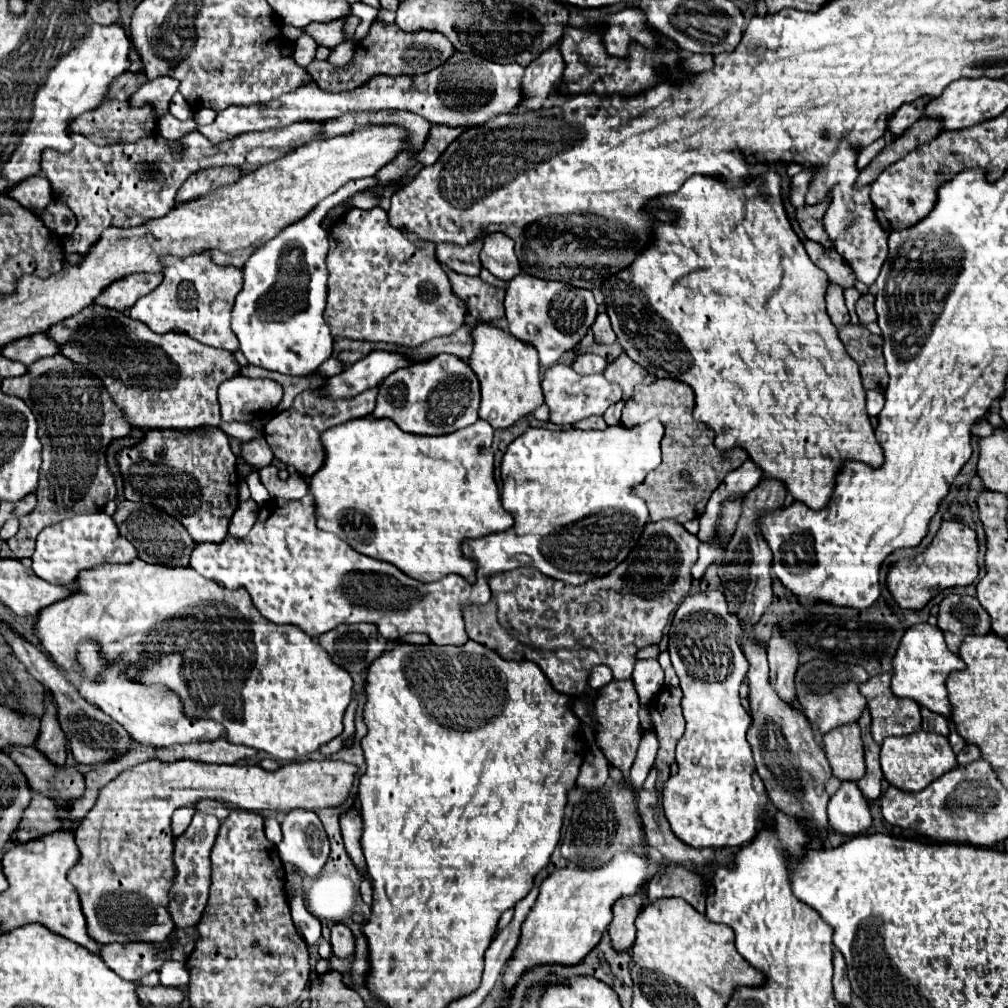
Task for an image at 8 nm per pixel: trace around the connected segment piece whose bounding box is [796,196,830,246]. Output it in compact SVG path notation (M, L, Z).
M830 196L816 206L802 206L802 208L796 210L796 220L798 220L802 232L806 234L806 238L810 238L810 240L814 240L822 246L830 242L830 238L824 230L824 224L822 224L822 218L826 214L828 204L830 204Z

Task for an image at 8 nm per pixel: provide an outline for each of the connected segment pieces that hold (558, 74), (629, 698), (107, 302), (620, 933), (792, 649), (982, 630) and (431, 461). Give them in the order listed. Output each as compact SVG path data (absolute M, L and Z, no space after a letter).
M558 44L550 46L548 50L544 50L524 72L524 82L522 82L522 88L524 88L524 96L526 96L526 110L540 110L542 102L548 98L548 94L554 90L554 84L562 78L562 54L558 52Z
M612 680L610 684L598 690L594 700L592 718L596 722L596 732L594 732L596 746L606 756L608 764L620 768L622 772L630 772L636 756L636 748L642 738L638 710L640 710L640 702L638 702L638 694L634 692L632 680Z
M134 274L110 284L100 296L98 304L114 310L130 308L138 298L152 292L162 282L162 274Z
M642 888L642 892L636 892L634 896L624 896L622 900L614 902L614 918L610 922L610 936L612 936L612 944L616 950L626 950L634 944L634 936L636 936L636 918L638 912L644 906L644 894L646 888Z
M774 632L768 640L768 664L770 664L770 684L782 696L784 702L792 704L796 698L794 676L798 668L798 648L792 640Z
M948 594L940 604L938 628L944 632L948 648L958 654L964 636L978 634L984 636L992 632L990 616L972 596Z
M358 418L358 420L350 420L346 424L334 426L328 432L322 434L322 446L326 450L326 462L324 466L310 478L310 492L316 498L316 516L318 516L318 528L324 532L332 532L338 538L342 538L344 542L348 542L356 552L394 564L398 570L410 574L410 578L414 580L422 580L422 582L434 582L440 580L446 574L458 574L462 576L466 582L474 584L476 580L476 566L472 564L472 560L468 560L466 556L462 556L462 542L468 538L480 538L492 532L502 532L508 530L514 524L514 518L510 516L510 512L506 512L502 508L502 500L500 500L500 492L496 492L496 482L494 482L494 452L492 452L492 436L494 436L494 428L484 422L478 420L474 426L464 428L462 432L452 432L450 436L412 436L406 434L402 430L398 430L398 426L392 420L378 420L378 418Z

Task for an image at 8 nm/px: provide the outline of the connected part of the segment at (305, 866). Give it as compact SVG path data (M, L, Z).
M290 810L284 820L282 820L282 842L278 844L278 852L280 858L284 862L292 862L298 866L300 872L308 874L308 876L316 876L322 866L328 860L328 852L330 852L330 844L328 844L328 836L320 824L320 818L310 812L310 810Z

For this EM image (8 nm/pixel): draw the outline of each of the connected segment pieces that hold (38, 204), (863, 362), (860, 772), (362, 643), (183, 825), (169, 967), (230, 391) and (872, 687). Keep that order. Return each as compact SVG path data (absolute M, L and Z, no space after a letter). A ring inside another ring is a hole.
M32 176L18 186L14 186L8 196L18 200L26 208L46 208L46 204L52 200L52 186L42 176Z
M848 324L840 328L840 340L846 352L858 362L864 388L884 392L888 374L882 356L882 336L874 336L866 326Z
M856 722L838 726L824 734L824 752L836 778L858 782L864 776L864 748Z
M342 624L322 634L318 642L350 674L362 672L386 650L386 638L378 636L374 624Z
M182 806L182 808L178 808L174 812L174 816L172 816L172 832L174 832L174 836L180 836L188 828L188 822L192 820L194 812L196 812L194 806Z
M166 962L160 970L160 984L172 986L172 988L186 988L186 980L190 980L190 974L186 972L186 966L180 962Z
M238 376L220 384L222 422L262 422L282 400L282 386L274 380Z
M892 674L872 676L860 684L872 716L872 738L882 744L888 736L912 734L920 728L920 704L910 698L898 698L890 690Z

